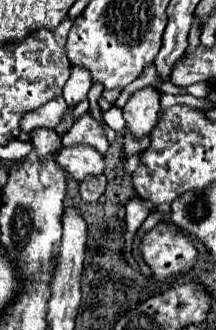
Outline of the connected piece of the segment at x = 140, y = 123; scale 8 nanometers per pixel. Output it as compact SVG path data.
M145 87L139 89L123 107L123 119L127 131L135 137L141 139L153 131L157 125L157 113L161 111L159 107L159 93L153 93L153 89Z

